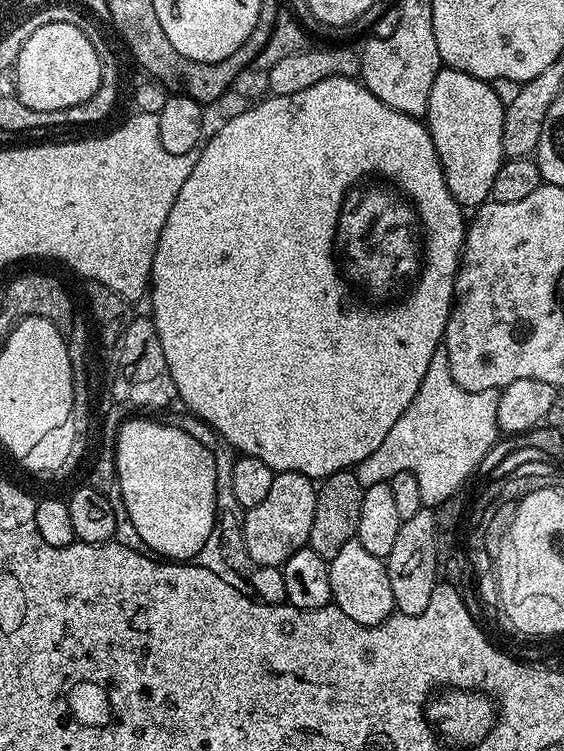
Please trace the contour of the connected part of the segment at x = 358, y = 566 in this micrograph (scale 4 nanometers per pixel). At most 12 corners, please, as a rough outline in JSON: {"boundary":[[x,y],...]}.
{"boundary":[[357,540],[328,561],[332,600],[354,622],[393,615],[388,565]]}

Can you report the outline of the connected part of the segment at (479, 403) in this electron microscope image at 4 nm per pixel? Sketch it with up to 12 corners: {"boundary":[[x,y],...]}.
{"boundary":[[448,351],[382,446],[363,488],[418,478],[425,507],[501,439],[496,390],[462,390]]}

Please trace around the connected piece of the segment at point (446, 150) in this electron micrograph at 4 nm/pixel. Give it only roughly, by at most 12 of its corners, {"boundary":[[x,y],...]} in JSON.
{"boundary":[[441,67],[426,127],[450,194],[475,210],[506,159],[505,101]]}

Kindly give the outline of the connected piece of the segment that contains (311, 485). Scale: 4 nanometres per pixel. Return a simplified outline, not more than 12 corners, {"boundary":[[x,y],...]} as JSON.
{"boundary":[[278,472],[247,509],[253,565],[280,568],[310,538],[317,485]]}

